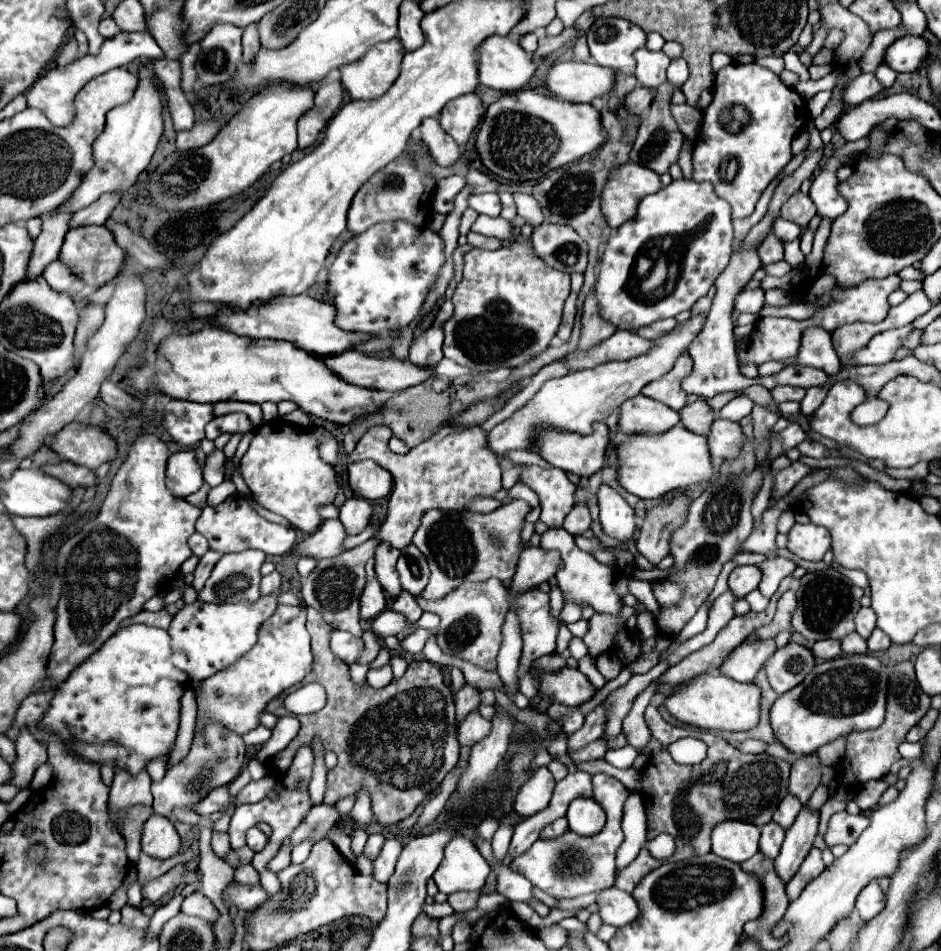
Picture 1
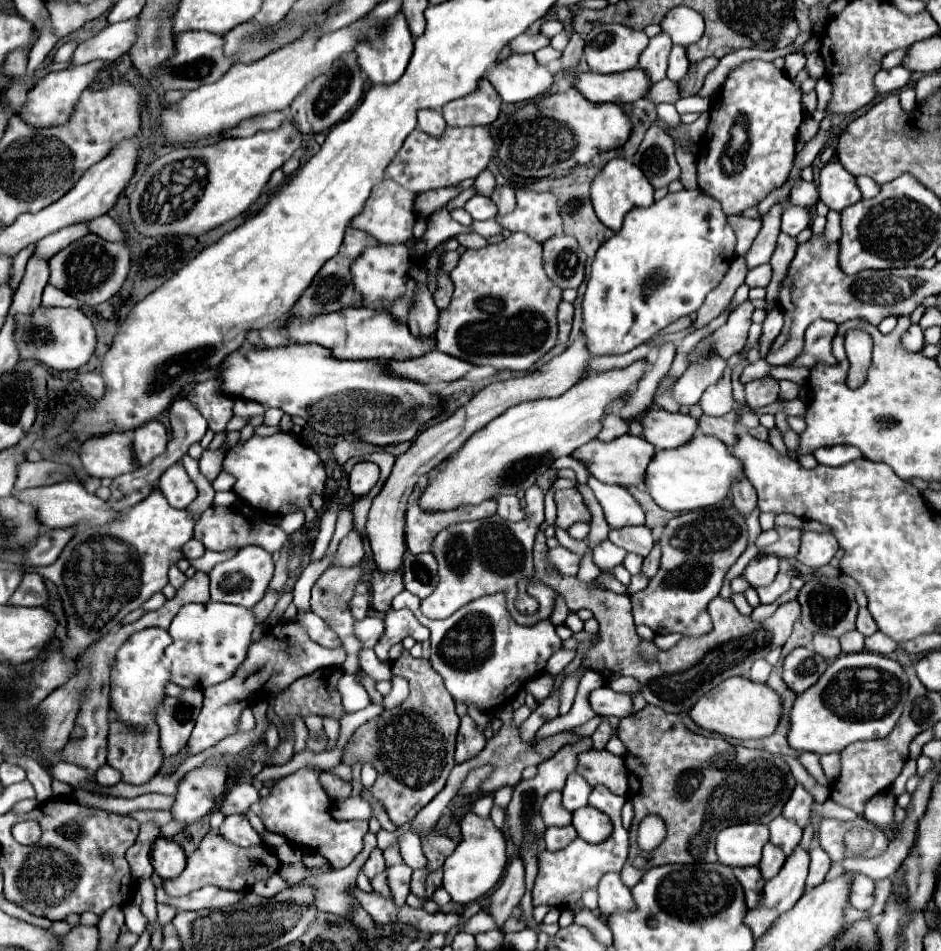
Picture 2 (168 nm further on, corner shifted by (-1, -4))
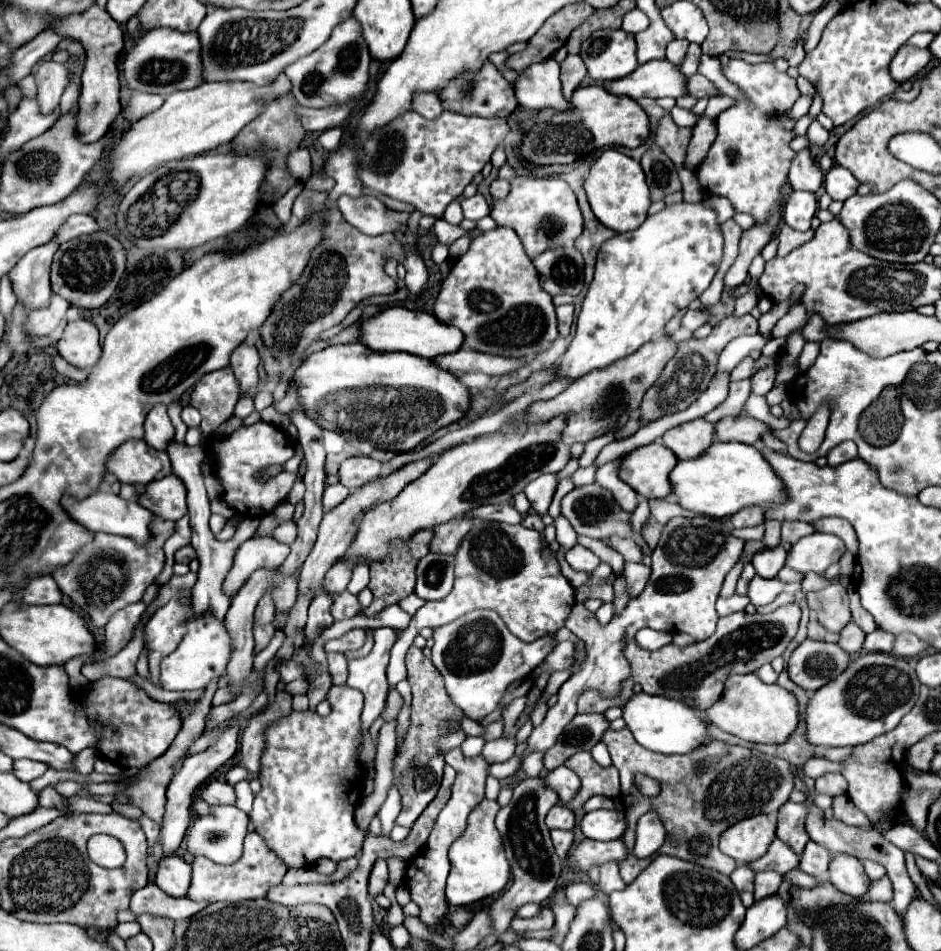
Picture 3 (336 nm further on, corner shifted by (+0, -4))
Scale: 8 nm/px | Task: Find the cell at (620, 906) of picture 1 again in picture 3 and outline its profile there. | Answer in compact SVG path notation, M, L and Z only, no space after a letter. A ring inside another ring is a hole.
M606 862L602 864L600 868L600 882L598 882L598 888L604 892L604 894L612 894L614 890L620 890L624 888L624 880L620 878L618 874L618 862Z

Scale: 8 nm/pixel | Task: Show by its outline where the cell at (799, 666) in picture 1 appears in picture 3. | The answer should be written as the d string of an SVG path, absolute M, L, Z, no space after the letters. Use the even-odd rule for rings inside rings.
M804 640L790 656L788 660L788 674L790 680L802 686L804 690L818 690L830 680L836 680L838 674L842 674L850 666L850 654L842 652L838 644L828 644L828 642L818 642L818 640Z

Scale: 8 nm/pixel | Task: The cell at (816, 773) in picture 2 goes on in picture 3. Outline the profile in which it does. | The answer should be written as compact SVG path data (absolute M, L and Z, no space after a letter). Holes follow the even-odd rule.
M828 748L824 752L824 758L828 758L828 760L846 760L848 756L852 756L852 752L854 752L854 748Z

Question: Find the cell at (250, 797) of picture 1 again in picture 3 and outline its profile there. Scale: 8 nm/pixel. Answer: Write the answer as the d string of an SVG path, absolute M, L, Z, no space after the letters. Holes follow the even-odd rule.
M210 780L202 788L200 798L206 800L210 806L216 806L216 804L234 804L236 802L234 788L228 782L224 782L224 780Z

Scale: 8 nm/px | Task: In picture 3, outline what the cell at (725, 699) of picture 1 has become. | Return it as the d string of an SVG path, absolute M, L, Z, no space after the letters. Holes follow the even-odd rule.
M756 674L730 676L722 698L706 710L706 718L742 740L760 742L760 744L782 744L786 742L794 728L798 728L798 700L792 692L780 688L778 684L764 684Z

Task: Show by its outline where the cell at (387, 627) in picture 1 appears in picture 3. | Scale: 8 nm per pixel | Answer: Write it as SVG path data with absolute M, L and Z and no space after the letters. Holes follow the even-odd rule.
M354 628L350 632L346 632L344 636L340 638L334 638L334 640L328 640L324 644L324 650L326 652L348 652L348 650L358 650L364 646L364 640L366 640L366 632L362 628Z

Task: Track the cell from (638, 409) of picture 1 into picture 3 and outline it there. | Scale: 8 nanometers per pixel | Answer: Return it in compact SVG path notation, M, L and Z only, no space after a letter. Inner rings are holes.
M698 418L668 430L662 440L680 460L692 460L702 456L702 452L706 452L706 448L714 444L714 424Z

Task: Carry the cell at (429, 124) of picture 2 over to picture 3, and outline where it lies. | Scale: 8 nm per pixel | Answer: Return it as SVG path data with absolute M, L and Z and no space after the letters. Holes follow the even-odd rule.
M422 92L422 96L414 96L414 112L418 112L420 116L432 120L436 116L442 114L442 106L440 106L440 98L436 92Z

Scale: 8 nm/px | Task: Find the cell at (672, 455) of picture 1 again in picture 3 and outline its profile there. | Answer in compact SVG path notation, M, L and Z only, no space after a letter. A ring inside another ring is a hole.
M716 442L696 460L678 460L670 472L670 482L682 508L710 518L728 518L746 506L768 508L786 500L784 484L770 468L770 462L754 446L740 442Z

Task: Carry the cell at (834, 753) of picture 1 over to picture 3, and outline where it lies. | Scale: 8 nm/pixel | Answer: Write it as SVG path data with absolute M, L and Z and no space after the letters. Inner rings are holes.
M824 774L816 780L814 790L818 794L828 794L832 798L846 794L846 778L842 774Z

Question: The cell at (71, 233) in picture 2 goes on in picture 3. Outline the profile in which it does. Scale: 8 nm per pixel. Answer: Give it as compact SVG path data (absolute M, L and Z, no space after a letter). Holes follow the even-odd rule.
M54 242L42 244L30 250L8 272L18 304L24 306L26 312L32 312L34 308L46 308L46 304L50 304L50 298L52 298L50 264L56 250L58 250L58 244Z

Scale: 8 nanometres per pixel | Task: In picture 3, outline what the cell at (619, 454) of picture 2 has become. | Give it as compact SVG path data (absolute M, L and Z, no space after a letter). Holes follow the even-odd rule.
M646 444L622 458L620 478L646 498L666 498L672 494L670 470L678 458L664 444Z

